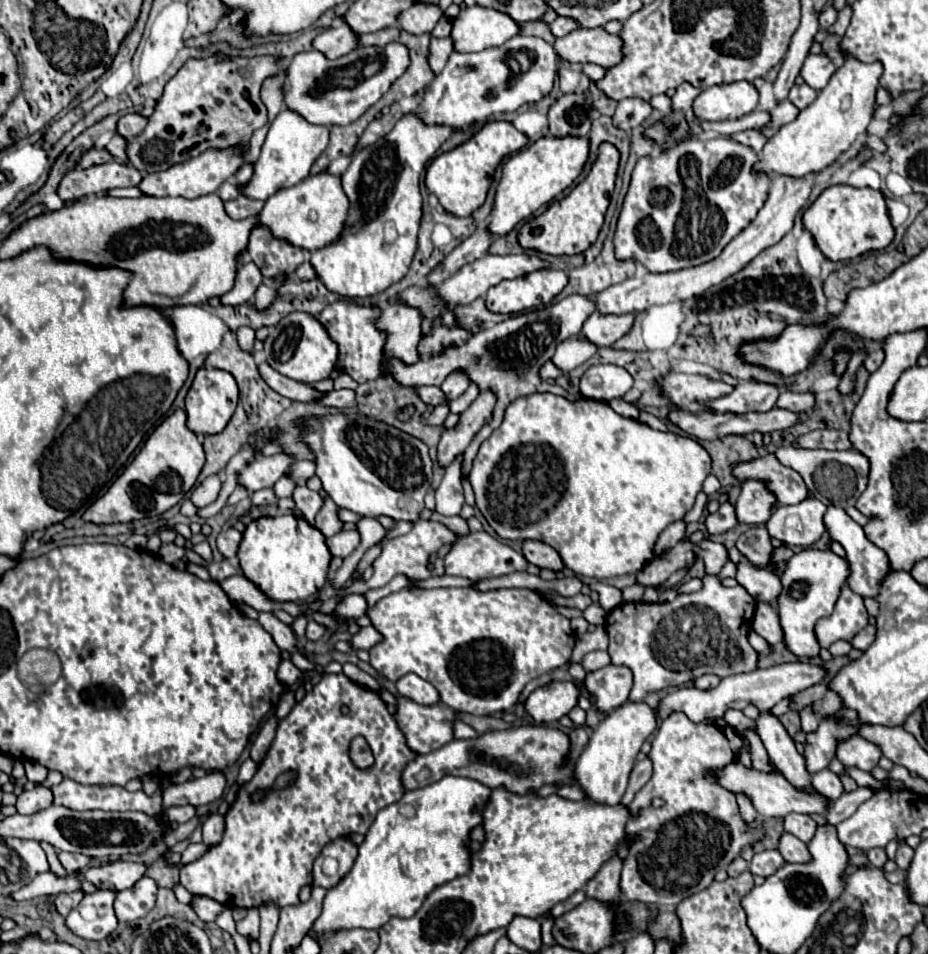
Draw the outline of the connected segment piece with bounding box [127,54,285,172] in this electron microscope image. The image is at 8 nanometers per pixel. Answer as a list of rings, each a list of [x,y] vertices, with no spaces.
[[[213,54],[209,58],[189,58],[167,82],[143,134],[129,140],[129,164],[141,172],[157,172],[195,158],[207,148],[243,144],[247,150],[251,134],[267,122],[267,110],[259,96],[261,86],[267,78],[281,74],[285,70],[275,56],[227,58]]]

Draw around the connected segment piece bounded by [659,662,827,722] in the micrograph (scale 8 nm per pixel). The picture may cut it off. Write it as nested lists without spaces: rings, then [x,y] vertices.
[[[793,662],[793,664],[781,664],[781,666],[773,666],[773,668],[765,668],[765,670],[753,670],[747,674],[735,674],[729,678],[723,678],[721,684],[713,690],[697,690],[693,686],[687,688],[679,688],[675,692],[671,692],[661,704],[659,704],[659,718],[667,718],[671,712],[683,712],[689,720],[693,722],[701,722],[701,720],[713,720],[713,718],[721,718],[725,714],[727,708],[737,708],[743,710],[747,704],[757,706],[761,712],[773,708],[779,700],[797,694],[813,684],[819,684],[827,678],[825,668],[811,664],[811,662]]]

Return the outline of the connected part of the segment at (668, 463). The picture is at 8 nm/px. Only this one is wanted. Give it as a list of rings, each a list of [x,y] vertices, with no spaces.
[[[555,394],[517,398],[505,410],[503,424],[481,444],[469,482],[477,506],[489,526],[507,540],[539,540],[555,548],[563,564],[577,576],[613,578],[635,574],[653,560],[657,536],[693,508],[695,496],[711,474],[711,456],[693,438],[659,432],[623,418],[607,402],[569,402]]]

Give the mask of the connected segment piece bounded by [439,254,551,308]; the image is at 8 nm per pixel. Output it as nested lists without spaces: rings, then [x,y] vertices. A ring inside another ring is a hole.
[[[485,254],[481,256],[477,262],[471,262],[469,266],[463,266],[457,274],[453,274],[449,280],[445,280],[439,288],[439,294],[447,300],[449,308],[455,308],[459,304],[469,304],[473,302],[477,296],[483,298],[487,294],[487,290],[491,286],[497,286],[499,282],[503,280],[511,280],[511,278],[519,278],[519,276],[525,276],[529,272],[535,272],[535,270],[543,270],[543,268],[549,268],[551,264],[537,258],[537,256],[529,256],[529,254],[519,254],[519,256],[495,256],[495,254]]]

